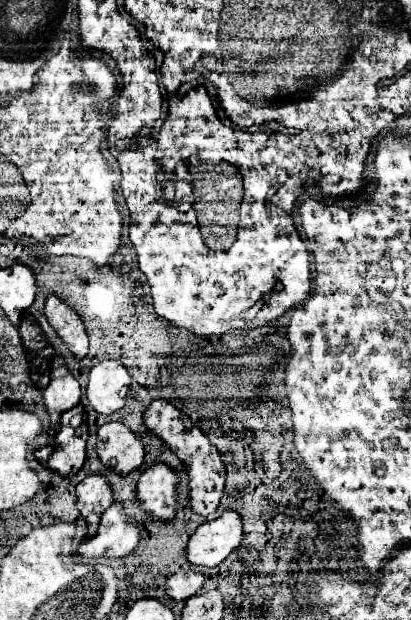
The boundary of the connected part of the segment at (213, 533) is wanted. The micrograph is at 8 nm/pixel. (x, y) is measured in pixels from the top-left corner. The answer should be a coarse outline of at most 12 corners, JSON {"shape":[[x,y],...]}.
{"shape":[[223,511],[195,529],[191,565],[217,567],[241,545],[239,513]]}

